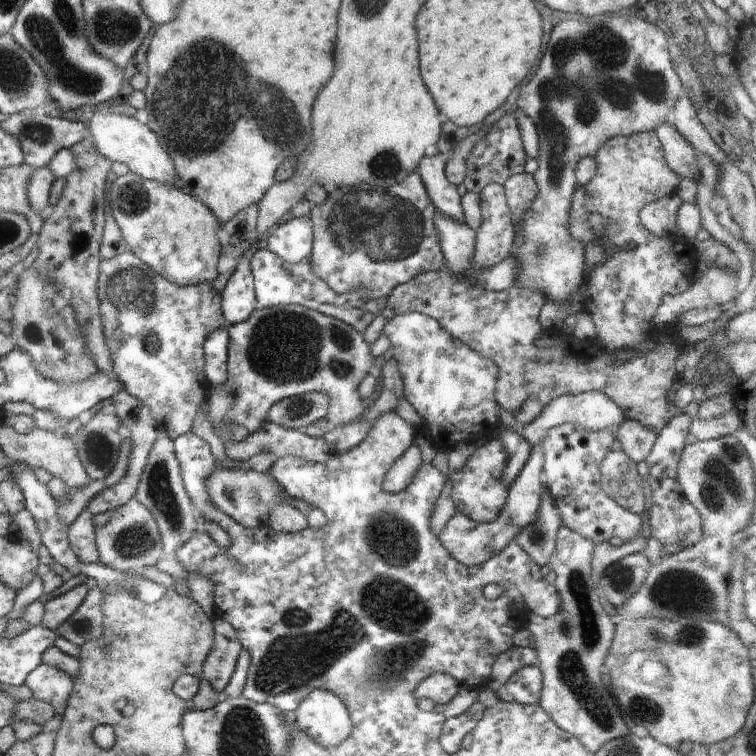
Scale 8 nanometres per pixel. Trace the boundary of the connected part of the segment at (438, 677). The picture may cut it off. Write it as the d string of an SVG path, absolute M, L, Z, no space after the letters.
M446 673L427 676L415 690L418 708L424 712L443 713L445 705L456 696L460 682Z

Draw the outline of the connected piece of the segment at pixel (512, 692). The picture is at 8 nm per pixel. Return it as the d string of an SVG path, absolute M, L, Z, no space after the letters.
M528 666L520 669L496 692L500 701L523 705L538 705L543 687L542 671Z

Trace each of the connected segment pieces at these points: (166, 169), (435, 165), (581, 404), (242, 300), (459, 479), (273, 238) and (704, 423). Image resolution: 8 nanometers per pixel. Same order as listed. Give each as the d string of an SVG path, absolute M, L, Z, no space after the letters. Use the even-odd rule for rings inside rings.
M94 112L87 122L88 137L92 137L94 146L100 154L111 161L124 162L132 173L160 184L174 186L179 174L176 172L174 161L162 148L158 137L147 124L141 123L135 117L106 112Z
M452 152L429 157L424 155L416 168L426 187L432 204L445 217L459 223L465 223L464 213L461 207L461 196L445 175L445 163L451 157Z
M591 389L576 395L562 394L556 397L544 407L543 413L539 417L524 425L519 433L534 446L541 444L547 430L567 422L583 426L586 430L593 430L594 432L609 430L610 433L614 433L621 425L622 419L622 410L614 400L600 390Z
M248 254L241 257L220 295L221 309L228 325L246 320L259 308Z
M492 437L486 444L473 452L468 464L462 470L455 473L451 471L452 500L456 510L479 523L491 523L499 516L499 512L506 504L509 491L509 487L501 479L507 465L507 458L508 452L504 443L496 437Z
M287 217L282 220L268 238L266 246L278 258L290 264L310 256L313 247L313 224L310 218Z
M735 409L717 417L692 420L687 432L686 444L696 441L717 439L724 435L733 435L744 429L742 418Z

